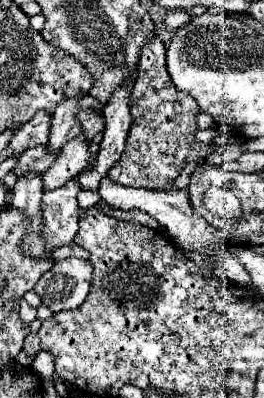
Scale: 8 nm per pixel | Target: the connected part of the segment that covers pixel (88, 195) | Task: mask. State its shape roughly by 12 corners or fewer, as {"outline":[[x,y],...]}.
{"outline":[[80,190],[79,207],[87,209],[101,200],[98,192]]}

